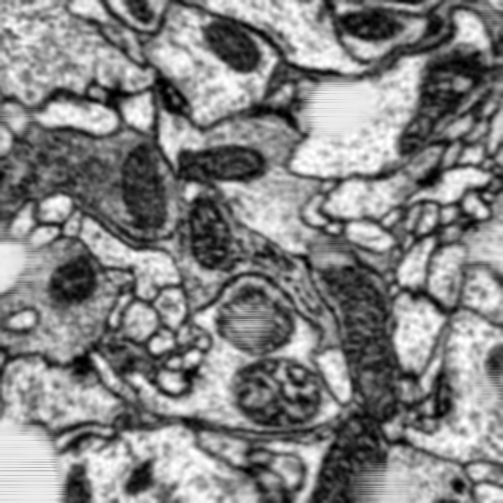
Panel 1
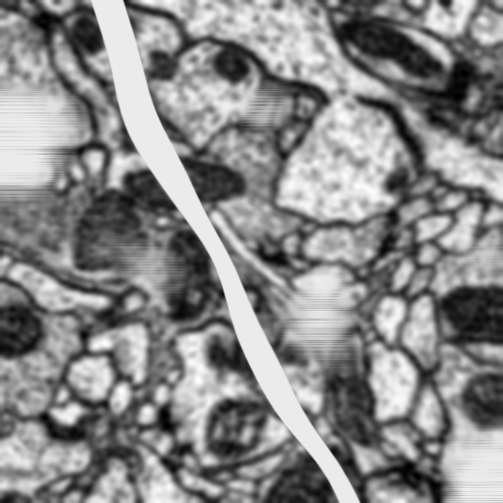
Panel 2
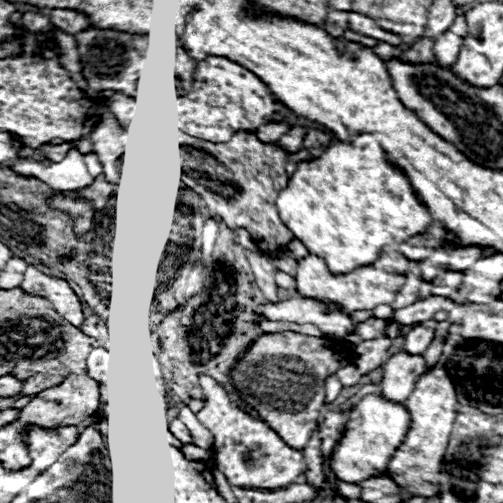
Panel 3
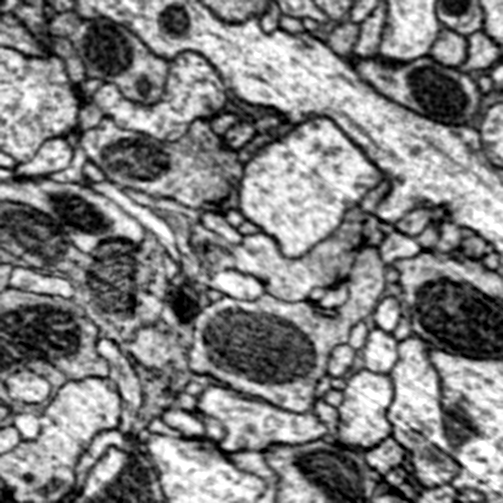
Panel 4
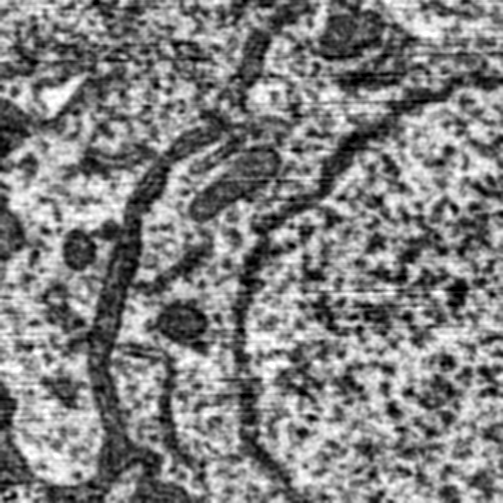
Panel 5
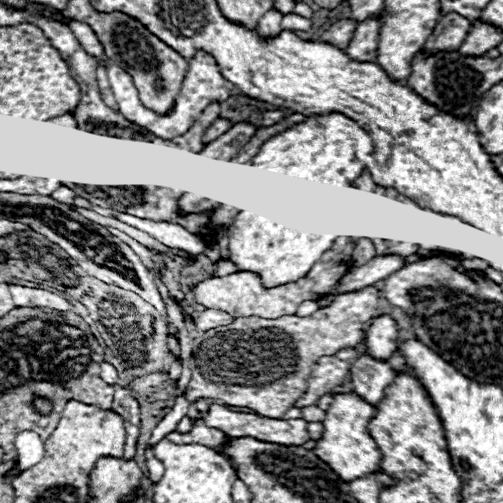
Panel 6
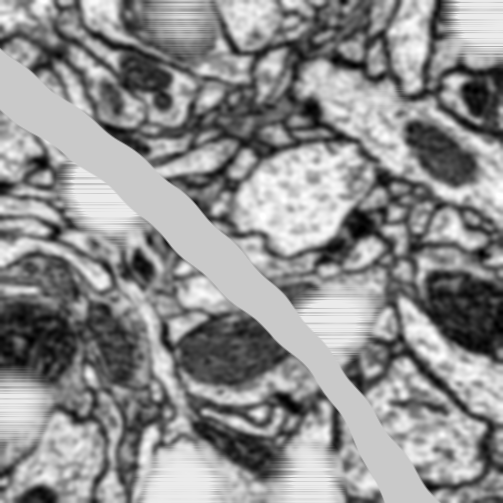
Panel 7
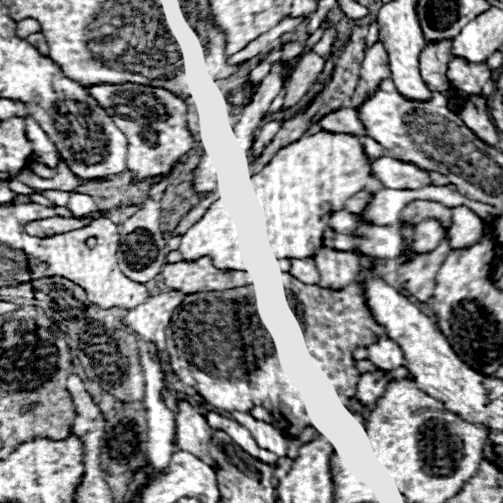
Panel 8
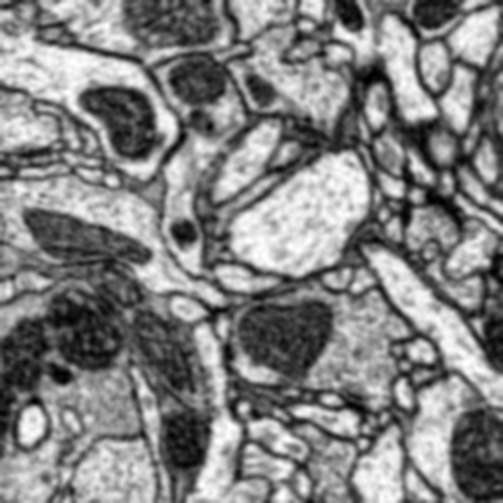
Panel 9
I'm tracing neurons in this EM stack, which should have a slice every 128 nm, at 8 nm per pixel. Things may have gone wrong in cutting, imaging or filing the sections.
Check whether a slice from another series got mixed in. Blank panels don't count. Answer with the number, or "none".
5

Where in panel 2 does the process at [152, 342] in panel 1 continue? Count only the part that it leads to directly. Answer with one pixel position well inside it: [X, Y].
[121, 398]

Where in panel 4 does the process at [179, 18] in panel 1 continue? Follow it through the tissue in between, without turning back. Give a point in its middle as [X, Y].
[194, 90]

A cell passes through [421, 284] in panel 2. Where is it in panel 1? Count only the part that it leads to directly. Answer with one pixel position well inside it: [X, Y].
[451, 234]

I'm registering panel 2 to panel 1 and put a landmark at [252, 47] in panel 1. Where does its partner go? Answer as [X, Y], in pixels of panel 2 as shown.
[246, 58]

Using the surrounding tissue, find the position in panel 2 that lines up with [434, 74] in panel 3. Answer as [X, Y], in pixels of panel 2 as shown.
[392, 34]

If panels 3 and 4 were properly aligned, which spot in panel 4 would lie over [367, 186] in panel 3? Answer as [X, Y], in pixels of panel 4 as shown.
[331, 153]

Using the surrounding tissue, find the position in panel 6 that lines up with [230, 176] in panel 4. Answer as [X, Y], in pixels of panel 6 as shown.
[229, 214]

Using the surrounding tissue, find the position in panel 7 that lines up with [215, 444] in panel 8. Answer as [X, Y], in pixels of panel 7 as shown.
[209, 435]

